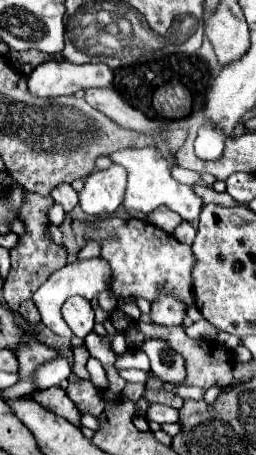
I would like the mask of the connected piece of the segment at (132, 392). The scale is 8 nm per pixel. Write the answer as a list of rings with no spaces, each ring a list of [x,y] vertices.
[[[127,382],[122,391],[122,396],[136,402],[143,396],[144,390],[145,386],[141,383]]]

